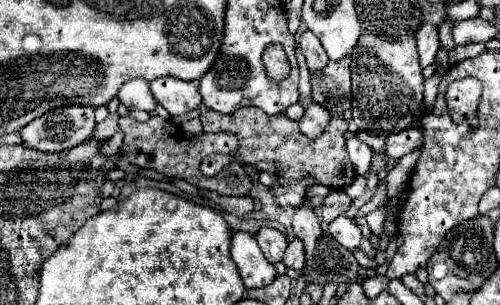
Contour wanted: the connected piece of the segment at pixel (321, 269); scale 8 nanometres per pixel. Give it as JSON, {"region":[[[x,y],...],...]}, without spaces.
{"region":[[[303,199],[303,203],[297,207],[295,215],[293,215],[293,221],[291,221],[291,227],[293,227],[293,233],[295,237],[299,237],[303,243],[305,243],[305,267],[303,267],[303,275],[307,275],[307,281],[309,283],[319,283],[319,285],[325,285],[325,283],[335,283],[335,285],[341,285],[343,281],[353,281],[357,279],[357,261],[353,257],[353,253],[341,245],[337,245],[337,241],[331,241],[329,233],[321,231],[319,227],[319,219],[313,211],[313,207],[309,205],[307,199]]]}

